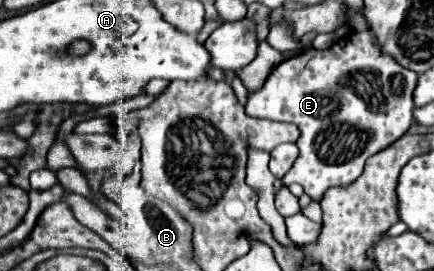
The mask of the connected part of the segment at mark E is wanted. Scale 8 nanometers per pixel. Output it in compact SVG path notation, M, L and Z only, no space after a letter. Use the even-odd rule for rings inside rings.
M362 30L336 40L328 50L308 48L302 54L282 60L268 74L262 88L258 88L256 92L248 92L246 114L252 118L270 118L298 126L300 140L296 142L296 146L300 148L300 156L282 180L286 186L298 182L312 200L320 200L328 188L346 186L356 180L370 156L388 148L408 132L408 128L412 126L412 94L416 82L416 72L402 68L400 64L396 64L396 60L392 60L392 56L380 54L376 40L372 40L368 30Z

